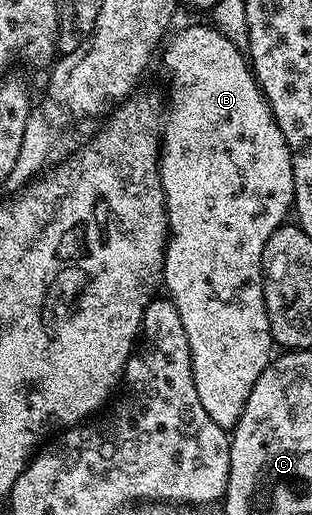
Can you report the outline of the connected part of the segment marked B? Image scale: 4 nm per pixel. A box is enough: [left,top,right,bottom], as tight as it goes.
[158,25,294,429]

